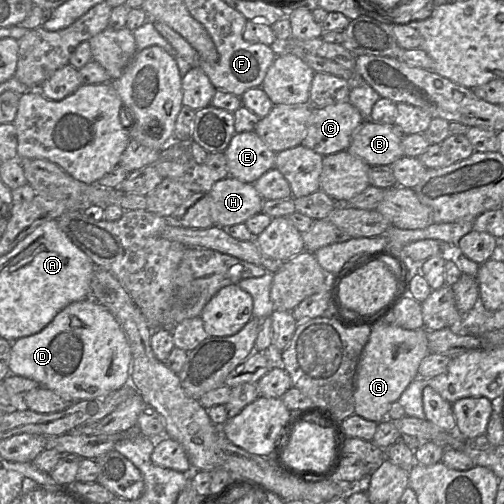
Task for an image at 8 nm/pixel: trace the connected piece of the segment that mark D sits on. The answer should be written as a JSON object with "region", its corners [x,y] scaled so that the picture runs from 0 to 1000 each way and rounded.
{"region":[[[181,589],[143,599],[79,659],[24,679],[18,736],[63,752],[137,798],[183,794],[258,756],[262,702],[224,623]]]}

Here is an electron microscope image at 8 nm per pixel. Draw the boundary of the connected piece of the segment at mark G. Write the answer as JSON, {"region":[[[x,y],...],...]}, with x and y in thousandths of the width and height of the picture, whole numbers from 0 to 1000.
{"region":[[[760,639],[736,649],[730,679],[712,708],[702,748],[702,821],[746,839],[768,829],[776,804],[829,744],[835,716],[853,700],[843,651],[808,655]]]}

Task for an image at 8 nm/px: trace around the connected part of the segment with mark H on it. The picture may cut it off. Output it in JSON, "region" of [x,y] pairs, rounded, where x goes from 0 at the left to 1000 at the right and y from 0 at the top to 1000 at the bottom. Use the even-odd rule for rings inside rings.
{"region":[[[456,349],[427,361],[415,387],[427,448],[444,452],[478,444],[520,421],[524,395],[504,367]]]}

